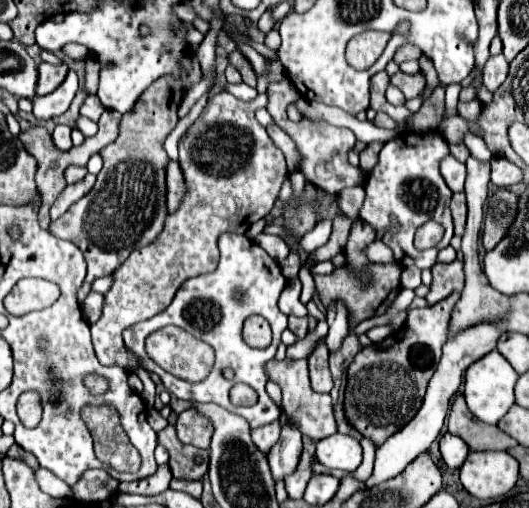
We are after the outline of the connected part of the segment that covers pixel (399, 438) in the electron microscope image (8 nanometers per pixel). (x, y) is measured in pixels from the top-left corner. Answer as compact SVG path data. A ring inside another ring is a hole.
M476 323L474 327L468 327L468 329L462 329L458 331L454 337L450 337L446 343L444 343L444 353L442 353L442 359L440 359L440 365L434 373L434 377L430 379L430 385L428 385L428 391L424 395L424 403L420 407L420 411L416 413L416 417L406 425L402 427L402 431L396 431L394 435L390 435L390 439L386 439L378 451L376 451L376 463L374 463L374 473L372 477L364 483L366 487L374 487L378 483L384 483L392 477L396 477L398 473L402 473L420 453L428 451L430 443L438 437L442 425L444 425L444 417L448 413L448 407L450 407L450 399L452 395L458 391L460 383L462 383L462 375L464 371L478 359L482 359L486 353L490 353L492 349L496 349L496 343L502 335L502 329L498 323Z

